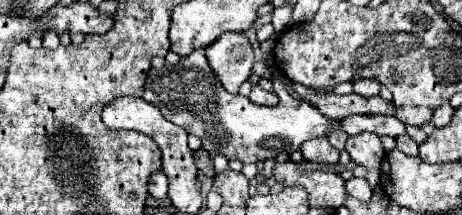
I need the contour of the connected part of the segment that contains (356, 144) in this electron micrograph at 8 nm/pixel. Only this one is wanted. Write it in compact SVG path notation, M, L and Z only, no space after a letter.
M358 134L358 136L350 136L346 140L346 152L350 154L350 158L360 164L366 166L370 170L368 174L368 182L370 186L376 190L378 188L378 180L380 180L380 162L384 158L384 148L380 144L380 138L376 134Z

